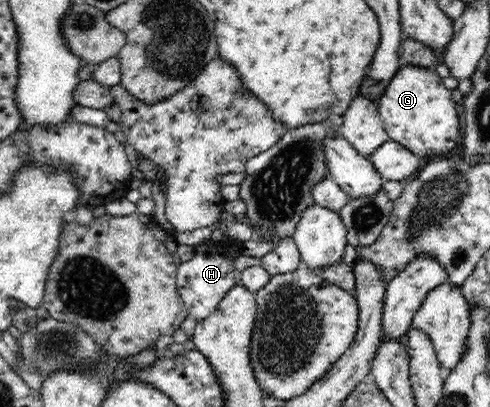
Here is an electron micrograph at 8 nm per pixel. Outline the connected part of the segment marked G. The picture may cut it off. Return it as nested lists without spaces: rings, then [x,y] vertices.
[[[402,65],[388,82],[378,104],[379,117],[389,138],[408,147],[414,154],[438,156],[450,152],[460,137],[460,118],[456,102],[435,67]]]

